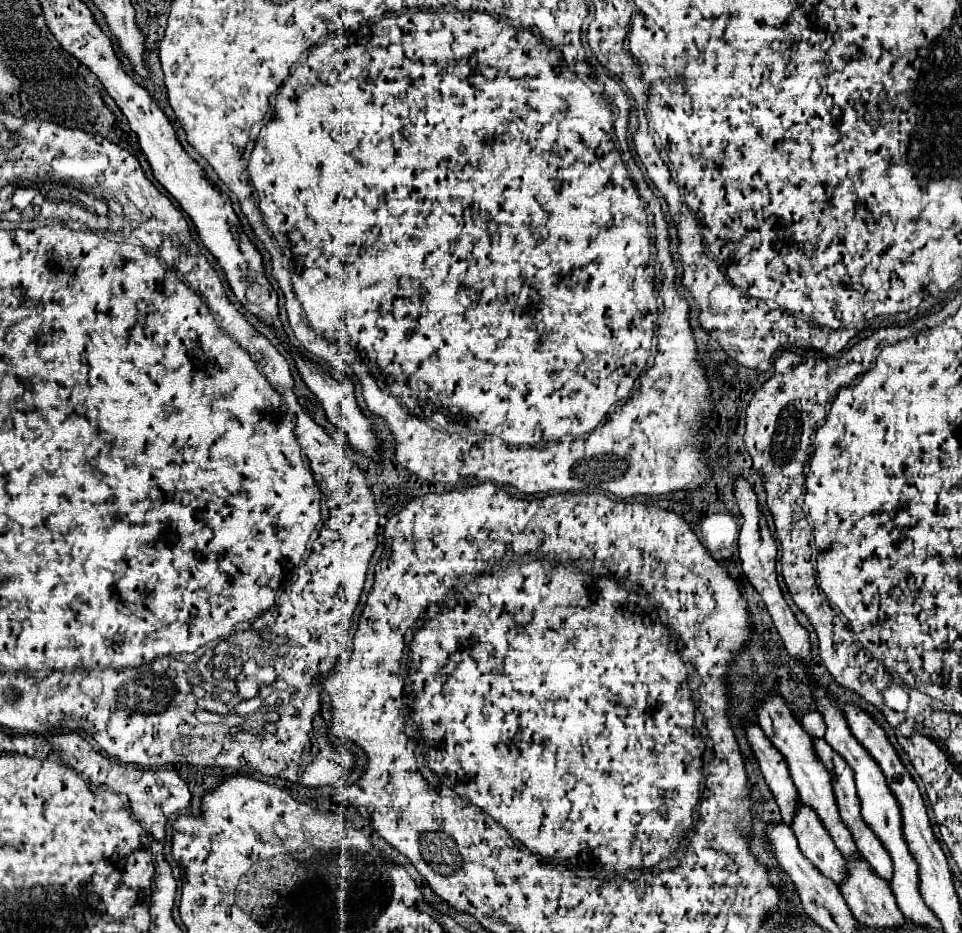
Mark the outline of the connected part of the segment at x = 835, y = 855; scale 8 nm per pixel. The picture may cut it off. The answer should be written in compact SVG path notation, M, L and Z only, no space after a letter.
M800 804L796 818L792 822L792 830L798 838L800 852L834 884L842 884L848 876L848 868L844 862L844 856L834 846L828 830L822 826L816 812L808 810L808 806Z

